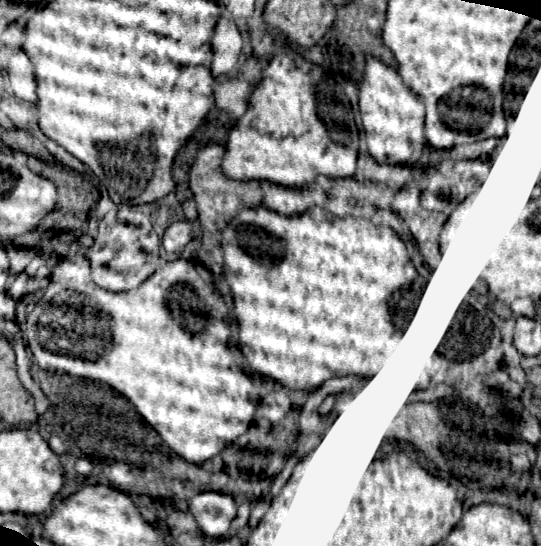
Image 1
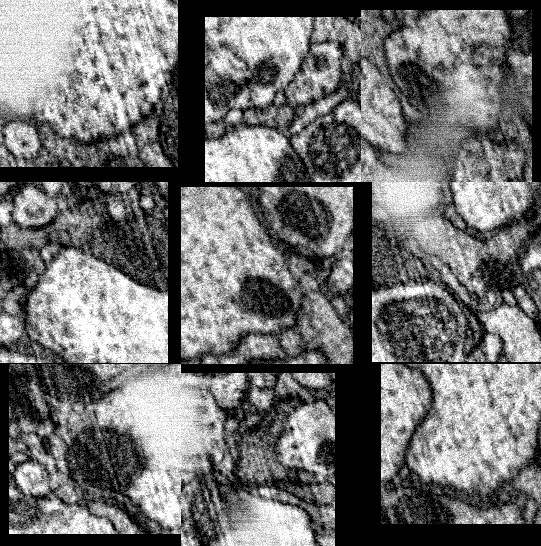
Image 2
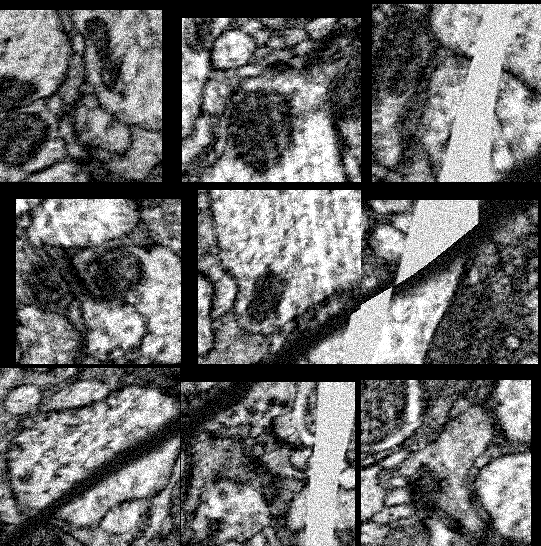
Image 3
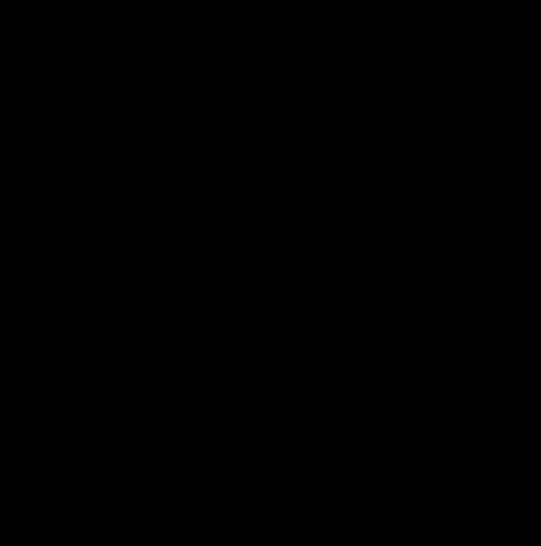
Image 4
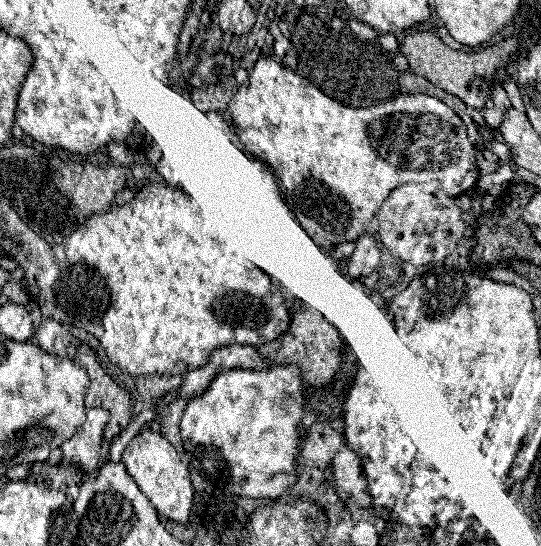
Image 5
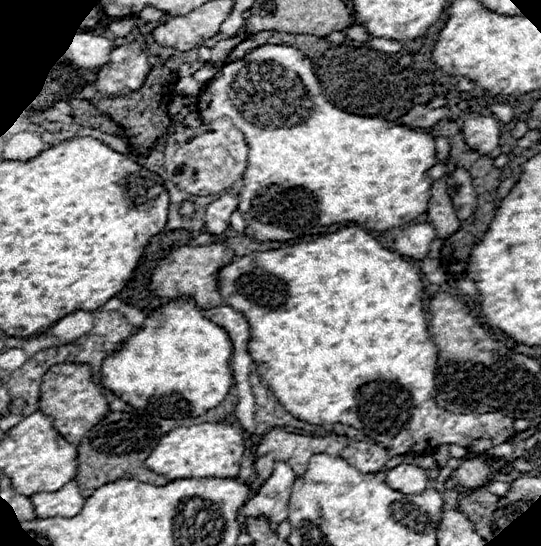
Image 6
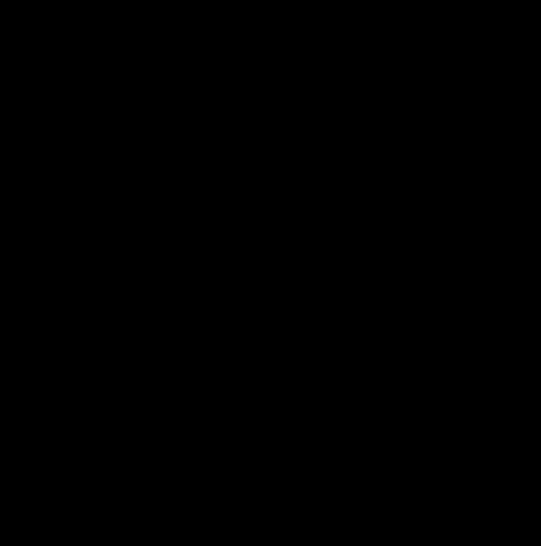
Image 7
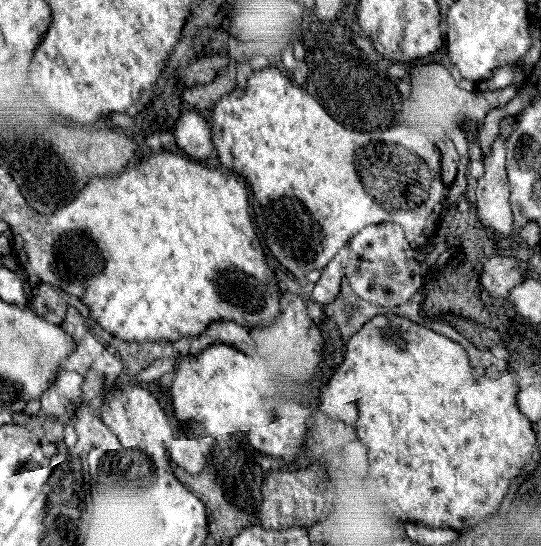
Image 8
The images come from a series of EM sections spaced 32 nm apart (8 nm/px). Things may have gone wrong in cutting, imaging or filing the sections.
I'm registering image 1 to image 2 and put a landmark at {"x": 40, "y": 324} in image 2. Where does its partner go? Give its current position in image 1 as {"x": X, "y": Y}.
{"x": 245, "y": 400}

